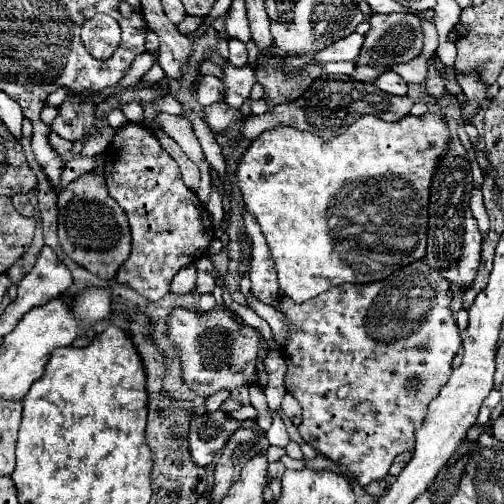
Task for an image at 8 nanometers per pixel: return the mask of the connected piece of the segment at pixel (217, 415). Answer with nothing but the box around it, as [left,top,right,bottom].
[189,409,241,467]

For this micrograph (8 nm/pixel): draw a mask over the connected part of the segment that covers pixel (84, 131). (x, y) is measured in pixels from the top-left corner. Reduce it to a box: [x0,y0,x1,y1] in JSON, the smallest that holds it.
[51,99,95,141]

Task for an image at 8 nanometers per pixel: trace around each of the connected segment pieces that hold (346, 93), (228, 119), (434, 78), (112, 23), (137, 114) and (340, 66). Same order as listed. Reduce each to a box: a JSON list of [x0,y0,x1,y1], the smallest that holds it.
[[241,77,413,139],[205,103,245,133],[427,67,445,99],[81,15,121,59],[117,101,143,123],[323,63,355,75]]

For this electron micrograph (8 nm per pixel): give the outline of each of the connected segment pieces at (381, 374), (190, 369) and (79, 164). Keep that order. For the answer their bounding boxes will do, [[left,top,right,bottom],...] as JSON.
[[241,209,461,485],[169,307,259,395],[61,155,97,187]]

